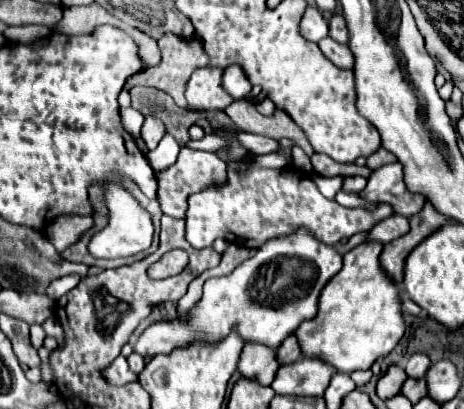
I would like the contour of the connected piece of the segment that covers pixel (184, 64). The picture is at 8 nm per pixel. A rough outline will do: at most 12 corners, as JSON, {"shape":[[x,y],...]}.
{"shape":[[159,40],[161,62],[131,76],[125,88],[153,86],[190,110],[185,88],[207,66],[199,40]]}

